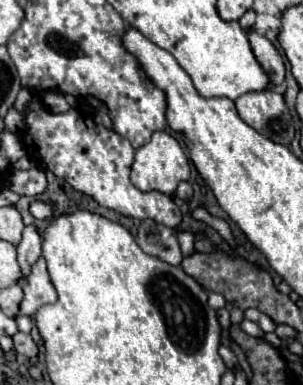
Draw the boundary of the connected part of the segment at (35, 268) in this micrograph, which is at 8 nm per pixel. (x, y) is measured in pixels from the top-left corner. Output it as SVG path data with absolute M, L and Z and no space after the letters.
M40 256L40 260L36 260L36 264L32 264L32 272L28 274L26 280L26 288L24 290L24 300L20 304L22 314L32 316L38 312L40 306L44 304L54 304L56 302L56 288L50 282L50 276L46 272L46 260Z

